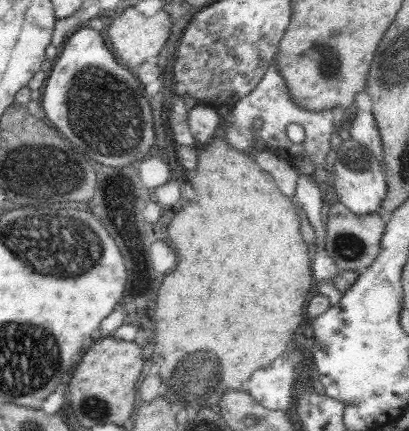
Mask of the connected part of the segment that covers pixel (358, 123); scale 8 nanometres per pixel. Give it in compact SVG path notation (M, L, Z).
M358 110L357 114L350 116L349 123L351 137L373 152L381 166L385 165L381 137L372 112Z

